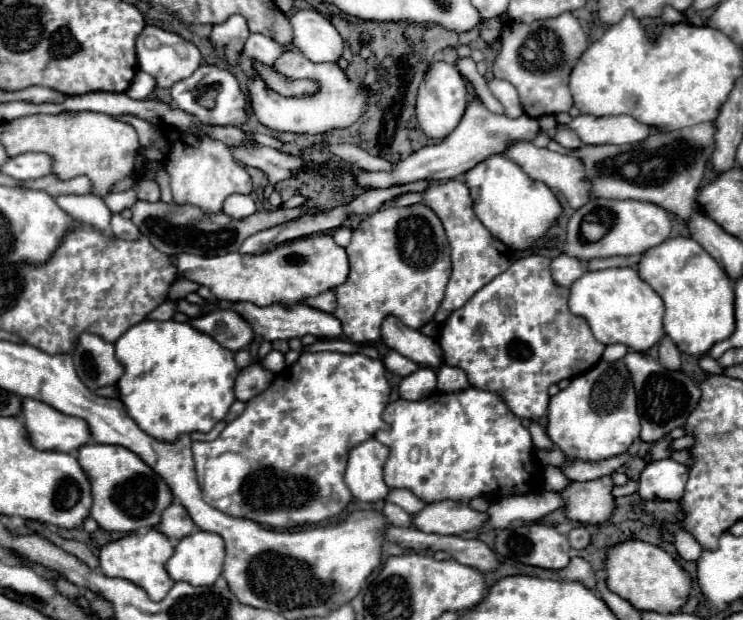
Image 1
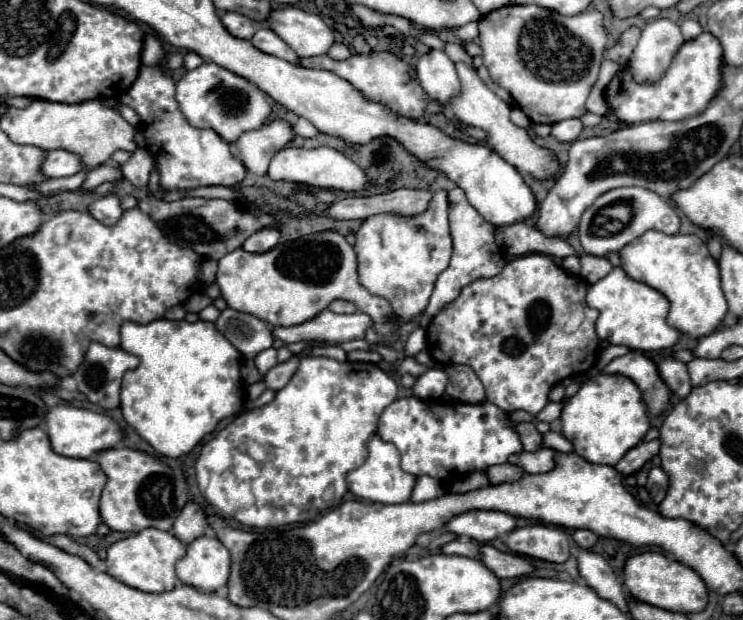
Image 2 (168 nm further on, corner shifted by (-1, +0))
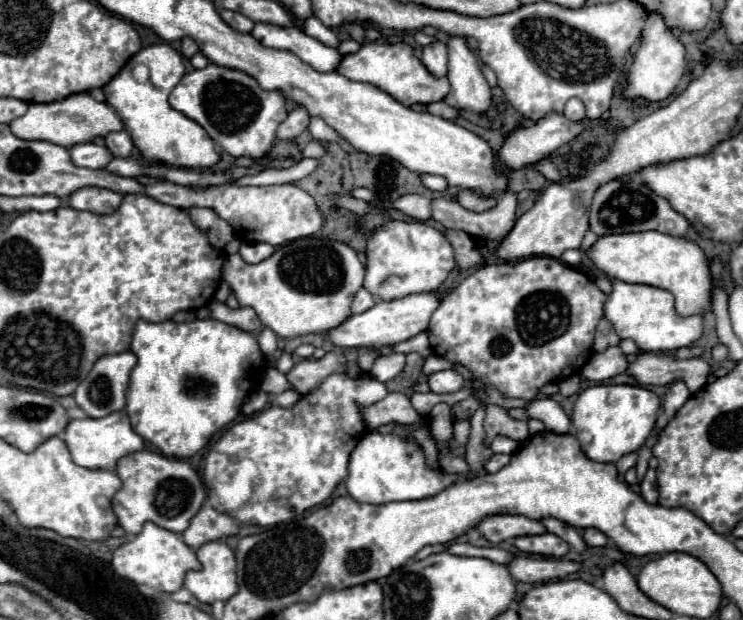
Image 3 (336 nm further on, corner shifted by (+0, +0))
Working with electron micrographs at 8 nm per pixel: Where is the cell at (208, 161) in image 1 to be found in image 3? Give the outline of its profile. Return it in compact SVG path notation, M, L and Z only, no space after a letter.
M151 44L137 52L127 66L107 82L101 90L107 102L117 110L133 144L141 150L147 162L165 162L177 168L209 168L219 162L209 134L185 114L173 110L167 102L171 90L185 74L185 64L179 52L169 44Z

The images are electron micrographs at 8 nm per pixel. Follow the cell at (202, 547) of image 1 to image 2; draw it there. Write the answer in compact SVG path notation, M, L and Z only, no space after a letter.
M200 536L186 546L186 556L176 562L176 576L204 592L214 592L228 582L230 552L218 538Z

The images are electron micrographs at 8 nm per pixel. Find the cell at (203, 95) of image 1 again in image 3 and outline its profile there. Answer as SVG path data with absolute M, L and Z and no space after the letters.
M207 64L203 70L193 70L181 78L169 96L169 104L203 126L203 130L213 138L213 142L227 154L239 158L263 158L277 144L277 126L287 118L287 102L281 90L263 90L257 80L241 70L225 68L219 64Z

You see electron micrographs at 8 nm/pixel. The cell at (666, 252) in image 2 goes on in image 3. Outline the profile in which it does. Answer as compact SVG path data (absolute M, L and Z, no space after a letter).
M629 232L629 234L607 234L599 236L593 246L585 250L587 258L611 280L621 280L629 284L649 284L663 290L669 290L675 296L675 308L681 316L703 314L709 310L709 292L711 292L711 276L703 250L685 238L675 238L661 232Z

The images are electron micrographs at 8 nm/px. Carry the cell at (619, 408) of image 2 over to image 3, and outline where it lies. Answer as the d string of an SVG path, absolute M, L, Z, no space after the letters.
M613 384L613 386L589 386L585 388L573 406L571 422L577 430L577 438L585 448L585 454L595 462L617 462L621 456L639 450L651 430L655 428L657 412L661 400L655 392L629 386L629 384Z

